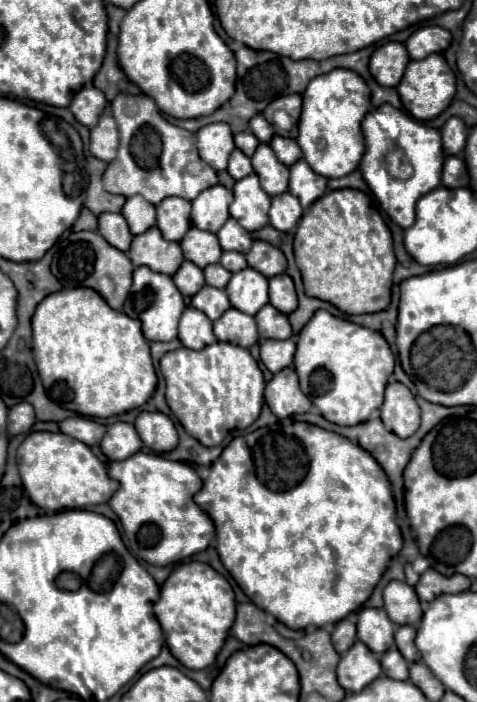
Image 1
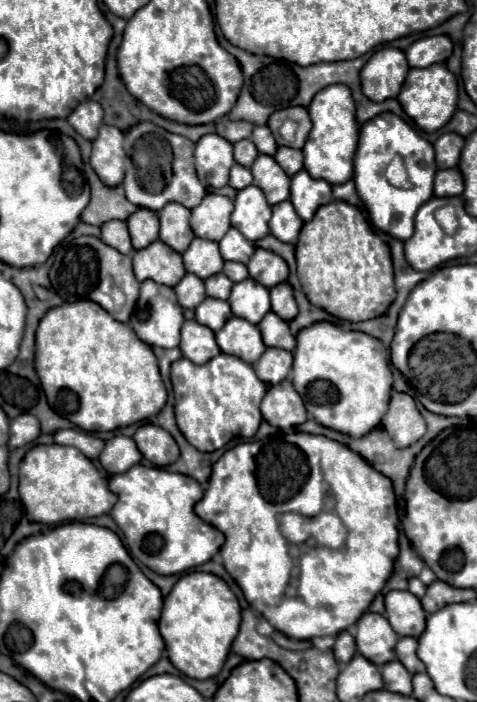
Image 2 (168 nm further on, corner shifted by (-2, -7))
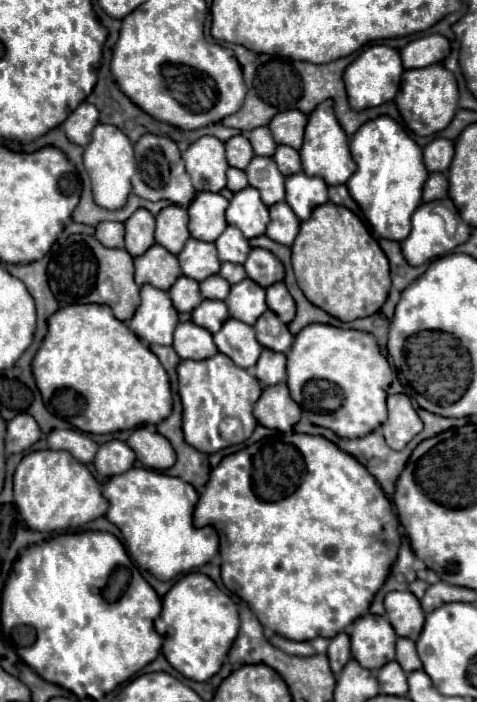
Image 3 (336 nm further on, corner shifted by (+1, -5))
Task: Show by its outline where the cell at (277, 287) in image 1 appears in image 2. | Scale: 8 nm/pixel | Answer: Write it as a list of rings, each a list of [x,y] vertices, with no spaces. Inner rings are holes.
[[[288,282],[272,288],[270,290],[270,300],[272,300],[272,312],[276,312],[282,320],[290,322],[290,320],[296,318],[298,306],[296,306],[296,300],[292,296],[292,288],[290,288]]]

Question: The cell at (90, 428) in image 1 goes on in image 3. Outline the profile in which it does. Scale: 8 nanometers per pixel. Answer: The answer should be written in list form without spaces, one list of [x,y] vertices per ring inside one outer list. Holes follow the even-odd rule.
[[[69,428],[69,430],[53,430],[47,436],[47,444],[51,450],[69,450],[79,462],[89,464],[97,454],[97,442],[89,438],[89,434]]]

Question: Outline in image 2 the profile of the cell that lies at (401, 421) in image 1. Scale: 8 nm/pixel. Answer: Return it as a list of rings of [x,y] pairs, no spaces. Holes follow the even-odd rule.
[[[394,392],[390,408],[382,418],[382,428],[388,432],[396,448],[406,448],[424,436],[426,422],[408,394]]]

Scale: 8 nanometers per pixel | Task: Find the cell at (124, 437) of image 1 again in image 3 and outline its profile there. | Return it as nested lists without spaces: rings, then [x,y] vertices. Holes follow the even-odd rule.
[[[111,440],[99,446],[93,464],[101,476],[113,476],[129,470],[133,462],[135,462],[133,450],[121,440]]]

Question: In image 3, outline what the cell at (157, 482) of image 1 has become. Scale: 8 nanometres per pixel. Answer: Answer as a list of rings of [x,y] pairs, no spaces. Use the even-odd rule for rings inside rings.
[[[131,468],[125,474],[109,478],[103,486],[103,494],[109,498],[105,516],[121,530],[127,554],[155,578],[171,580],[217,556],[217,532],[193,526],[193,506],[199,496],[189,482],[147,468]]]

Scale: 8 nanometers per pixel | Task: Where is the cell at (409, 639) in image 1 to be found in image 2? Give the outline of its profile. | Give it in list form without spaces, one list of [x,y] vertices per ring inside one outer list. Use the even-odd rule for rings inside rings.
[[[400,638],[396,644],[396,658],[408,668],[410,674],[426,672],[422,660],[416,656],[416,648],[418,648],[416,638]]]

